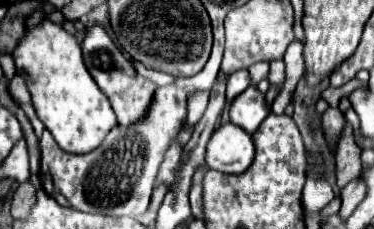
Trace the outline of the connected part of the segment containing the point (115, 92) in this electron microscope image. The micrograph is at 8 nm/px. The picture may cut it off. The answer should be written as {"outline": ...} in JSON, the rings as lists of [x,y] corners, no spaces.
{"outline":[[[93,26],[89,30],[89,36],[85,36],[83,40],[83,58],[85,58],[85,66],[89,70],[89,74],[93,76],[93,80],[97,82],[97,86],[101,88],[101,92],[109,98],[113,112],[117,116],[117,122],[123,126],[133,124],[135,120],[139,120],[143,116],[143,112],[147,112],[149,104],[151,104],[151,96],[155,92],[155,84],[145,80],[143,76],[139,76],[129,58],[125,58],[121,54],[121,50],[113,44],[113,40],[105,34],[105,30],[101,26]]]}

